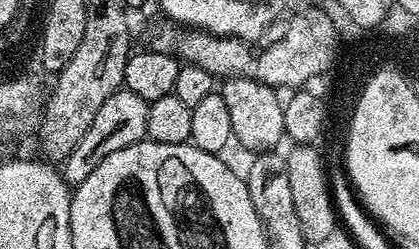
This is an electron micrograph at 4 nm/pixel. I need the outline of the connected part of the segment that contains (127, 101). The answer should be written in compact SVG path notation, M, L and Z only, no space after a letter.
M121 88L116 94L110 96L94 117L89 130L82 136L81 142L62 162L62 168L64 168L62 177L69 187L79 186L82 180L86 180L86 176L90 176L90 172L94 172L94 168L98 168L98 164L102 164L102 160L106 160L106 156L135 142L145 141L144 129L149 109L149 103L144 102L142 96L134 96L134 92L126 88Z

